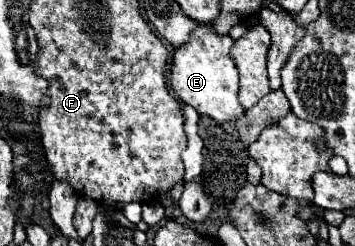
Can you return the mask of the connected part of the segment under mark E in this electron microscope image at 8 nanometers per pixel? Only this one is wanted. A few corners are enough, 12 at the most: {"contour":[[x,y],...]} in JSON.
{"contour":[[199,24],[175,48],[169,84],[199,114],[235,122],[233,40]]}

